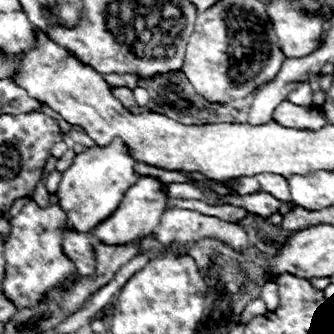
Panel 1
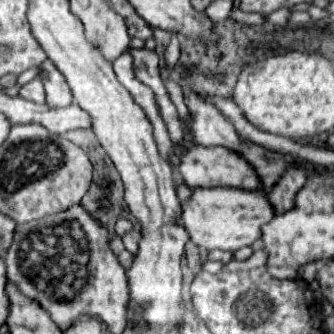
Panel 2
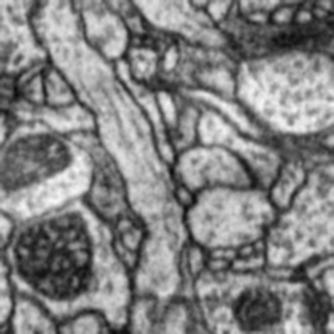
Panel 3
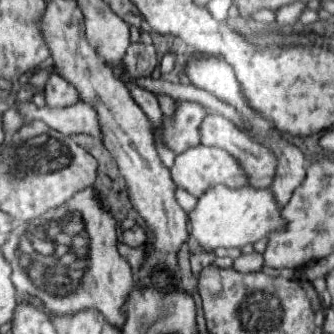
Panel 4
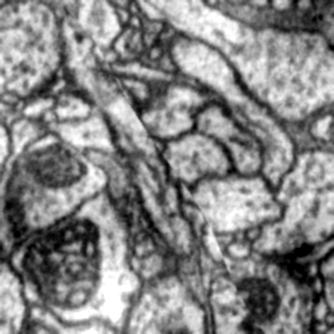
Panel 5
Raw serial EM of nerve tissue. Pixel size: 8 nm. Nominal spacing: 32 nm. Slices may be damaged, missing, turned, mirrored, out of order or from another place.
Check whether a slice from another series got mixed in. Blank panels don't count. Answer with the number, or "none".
none

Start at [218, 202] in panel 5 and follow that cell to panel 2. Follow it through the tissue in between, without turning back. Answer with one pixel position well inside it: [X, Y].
[217, 218]

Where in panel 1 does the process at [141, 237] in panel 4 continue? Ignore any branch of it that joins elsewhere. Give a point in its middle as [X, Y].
[125, 96]

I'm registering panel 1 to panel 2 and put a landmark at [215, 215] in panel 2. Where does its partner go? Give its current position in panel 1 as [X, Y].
[101, 181]

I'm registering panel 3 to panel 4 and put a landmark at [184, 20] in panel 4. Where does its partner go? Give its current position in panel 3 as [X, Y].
[184, 20]

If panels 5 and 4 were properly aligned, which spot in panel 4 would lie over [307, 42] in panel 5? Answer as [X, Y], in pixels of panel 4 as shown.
[316, 55]

